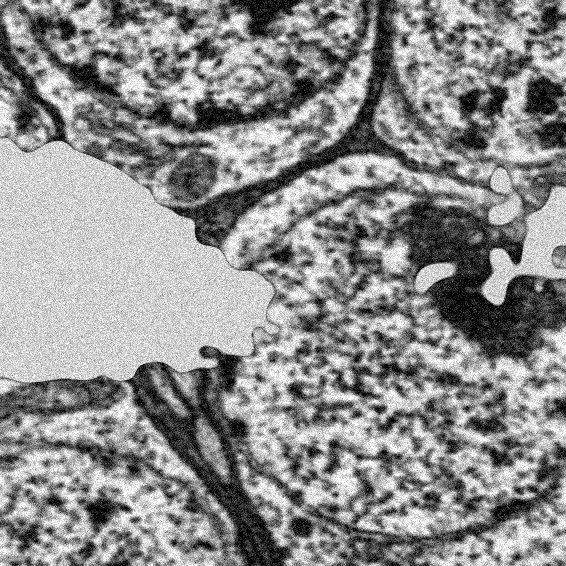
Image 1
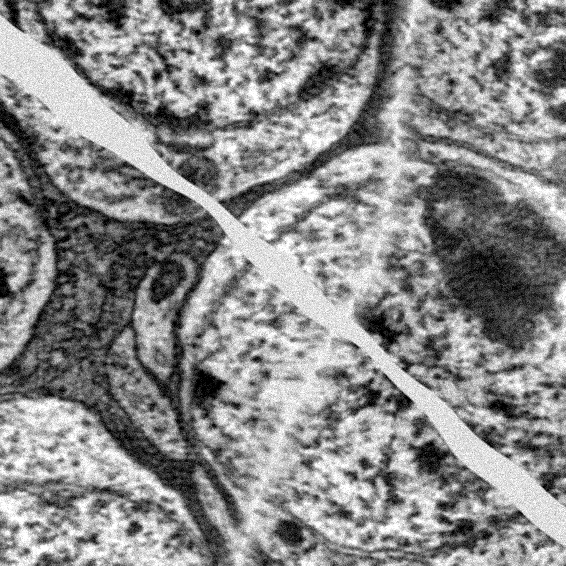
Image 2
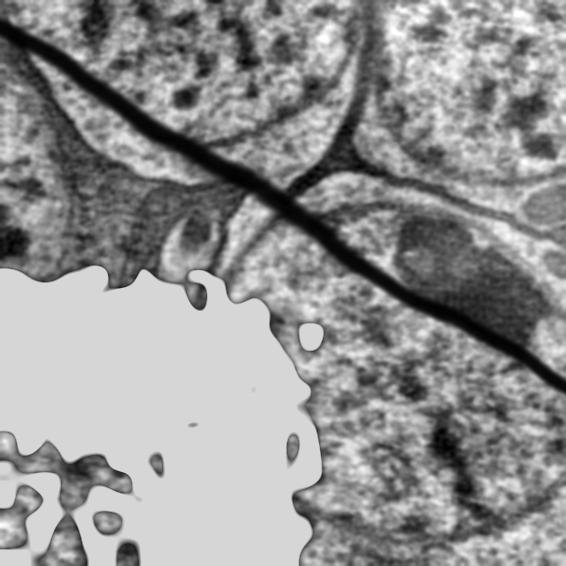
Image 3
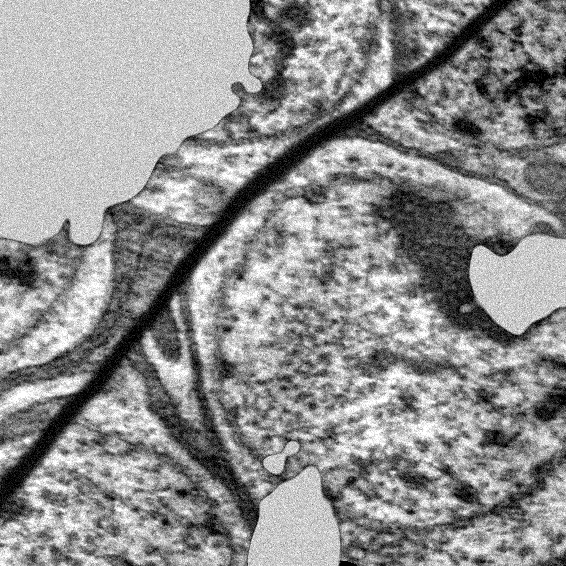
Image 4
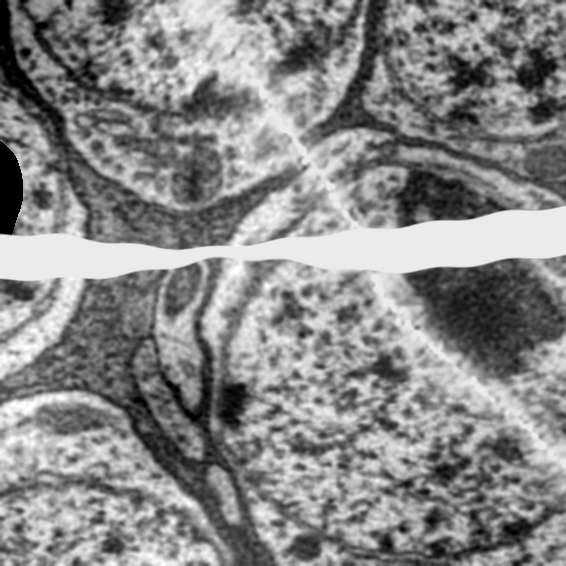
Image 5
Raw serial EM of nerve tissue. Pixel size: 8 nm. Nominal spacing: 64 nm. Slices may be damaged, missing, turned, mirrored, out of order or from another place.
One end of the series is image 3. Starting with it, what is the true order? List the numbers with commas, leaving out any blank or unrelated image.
3, 2, 5, 1, 4

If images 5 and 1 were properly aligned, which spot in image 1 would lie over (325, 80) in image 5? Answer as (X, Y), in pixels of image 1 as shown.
(332, 106)

